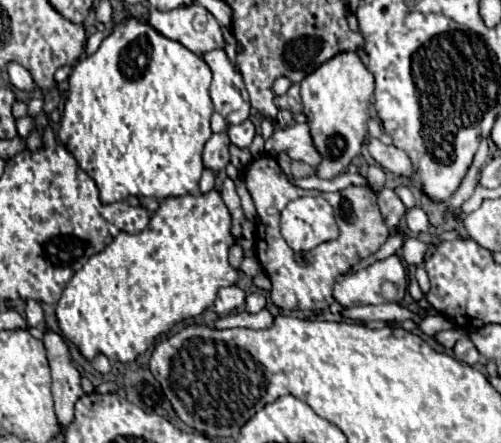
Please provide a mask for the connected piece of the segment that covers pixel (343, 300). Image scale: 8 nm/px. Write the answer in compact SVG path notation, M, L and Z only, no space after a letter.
M392 255L384 261L376 261L374 265L354 273L346 275L344 279L338 279L334 283L334 299L342 307L356 307L356 305L378 305L384 303L386 297L382 293L384 283L392 283L396 289L394 303L400 303L404 299L408 281L404 279L404 265L400 257Z

